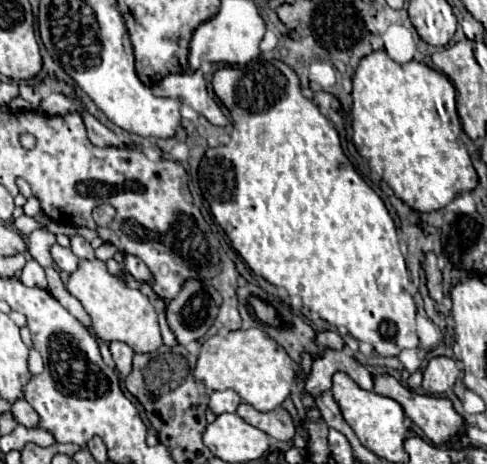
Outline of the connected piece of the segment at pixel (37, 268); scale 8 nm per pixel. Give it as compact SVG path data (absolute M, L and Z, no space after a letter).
M29 259L27 265L23 267L21 281L23 281L23 285L27 285L27 287L41 287L41 289L47 289L45 271L43 271L43 267L41 267L35 259Z

